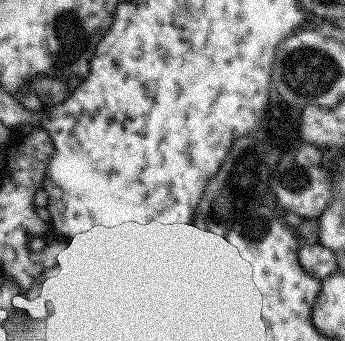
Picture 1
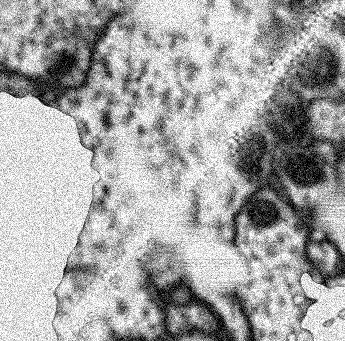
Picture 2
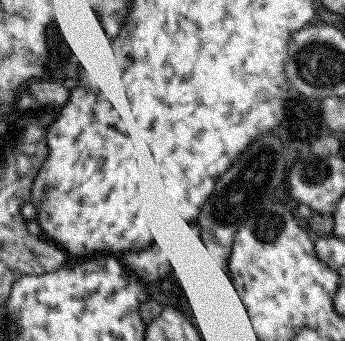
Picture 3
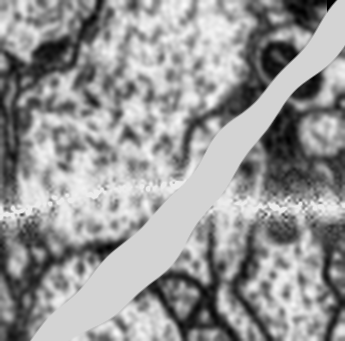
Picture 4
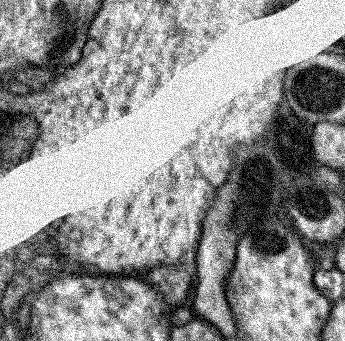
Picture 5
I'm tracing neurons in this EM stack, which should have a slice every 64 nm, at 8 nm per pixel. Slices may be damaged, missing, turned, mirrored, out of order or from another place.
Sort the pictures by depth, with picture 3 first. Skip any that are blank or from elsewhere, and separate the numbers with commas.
3, 1, 5, 2, 4

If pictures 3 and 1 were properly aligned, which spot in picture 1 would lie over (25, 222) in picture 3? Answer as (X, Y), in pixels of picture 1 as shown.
(43, 214)

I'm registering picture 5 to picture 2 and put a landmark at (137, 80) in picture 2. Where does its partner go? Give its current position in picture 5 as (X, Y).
(129, 50)

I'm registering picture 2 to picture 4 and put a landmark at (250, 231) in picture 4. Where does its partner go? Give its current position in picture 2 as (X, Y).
(232, 214)

